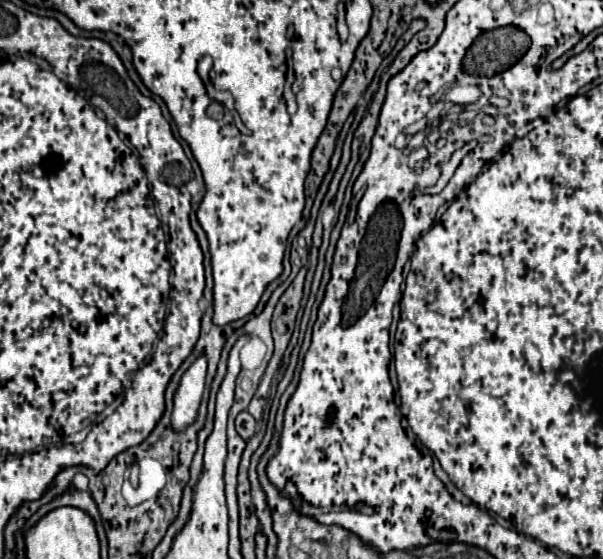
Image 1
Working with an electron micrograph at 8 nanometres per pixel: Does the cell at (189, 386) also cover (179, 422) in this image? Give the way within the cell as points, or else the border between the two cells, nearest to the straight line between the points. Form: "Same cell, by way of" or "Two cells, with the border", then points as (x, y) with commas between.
Same cell, by way of (184, 404)

